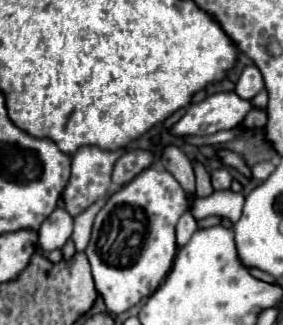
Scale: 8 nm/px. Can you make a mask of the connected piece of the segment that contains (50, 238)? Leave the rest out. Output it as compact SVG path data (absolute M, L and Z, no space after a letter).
M55 209L47 221L43 221L39 229L39 247L49 253L53 249L59 249L65 245L65 241L73 233L73 217L65 209Z

